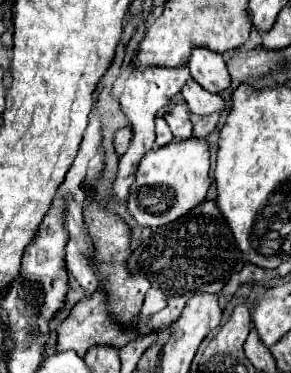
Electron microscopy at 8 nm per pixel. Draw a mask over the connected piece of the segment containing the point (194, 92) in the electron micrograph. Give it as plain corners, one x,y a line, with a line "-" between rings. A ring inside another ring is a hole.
192,78
184,84
182,96
184,96
186,104
190,106
190,110
194,114
200,114
200,116
222,112
226,108
226,102
218,94
210,94
200,84
196,84

